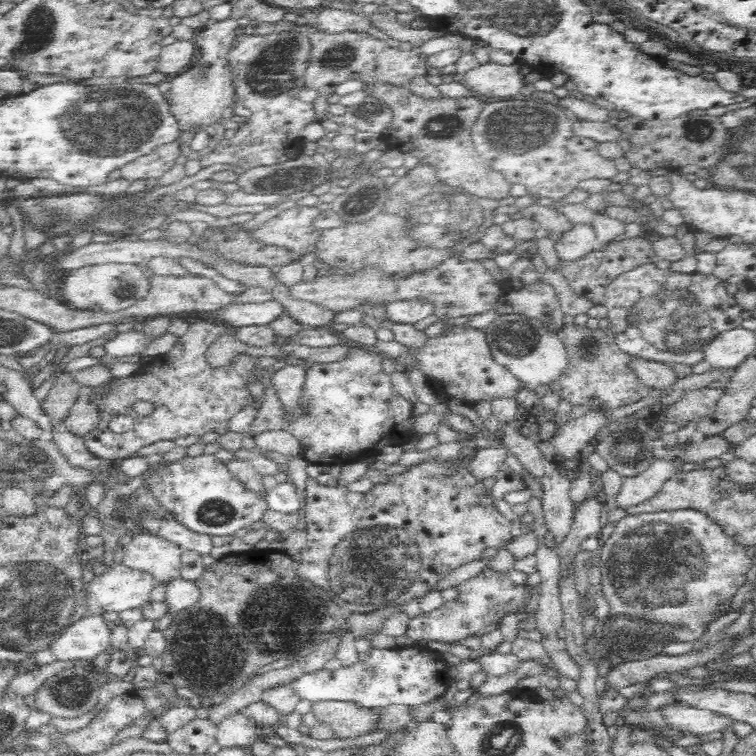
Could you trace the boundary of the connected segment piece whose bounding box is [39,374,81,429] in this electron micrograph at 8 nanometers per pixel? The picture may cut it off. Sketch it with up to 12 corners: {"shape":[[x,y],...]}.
{"shape":[[62,374],[39,402],[58,428],[78,400],[80,386]]}

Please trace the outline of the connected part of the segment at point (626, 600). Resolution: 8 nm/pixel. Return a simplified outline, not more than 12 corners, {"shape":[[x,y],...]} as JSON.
{"shape":[[694,509],[627,515],[599,548],[610,620],[696,642],[752,556]]}

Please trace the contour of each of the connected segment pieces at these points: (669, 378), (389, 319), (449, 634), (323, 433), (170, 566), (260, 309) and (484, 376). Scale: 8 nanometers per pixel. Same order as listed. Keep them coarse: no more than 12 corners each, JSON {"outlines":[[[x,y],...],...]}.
{"outlines":[[[629,355],[627,365],[652,390],[677,378],[673,367]],[[415,299],[385,307],[382,321],[413,325],[431,316],[432,305]],[[484,570],[409,618],[403,640],[457,643],[522,612],[524,585]],[[348,345],[308,365],[312,418],[287,415],[309,465],[378,456],[414,440],[416,416]],[[140,532],[122,562],[155,586],[181,577],[183,550]],[[271,299],[233,303],[212,312],[234,327],[266,326],[285,309]],[[483,329],[429,339],[420,370],[467,404],[523,388],[493,359]]]}

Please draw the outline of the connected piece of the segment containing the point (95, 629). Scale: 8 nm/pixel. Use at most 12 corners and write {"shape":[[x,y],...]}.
{"shape":[[91,613],[50,649],[58,661],[91,662],[112,648],[112,625]]}

